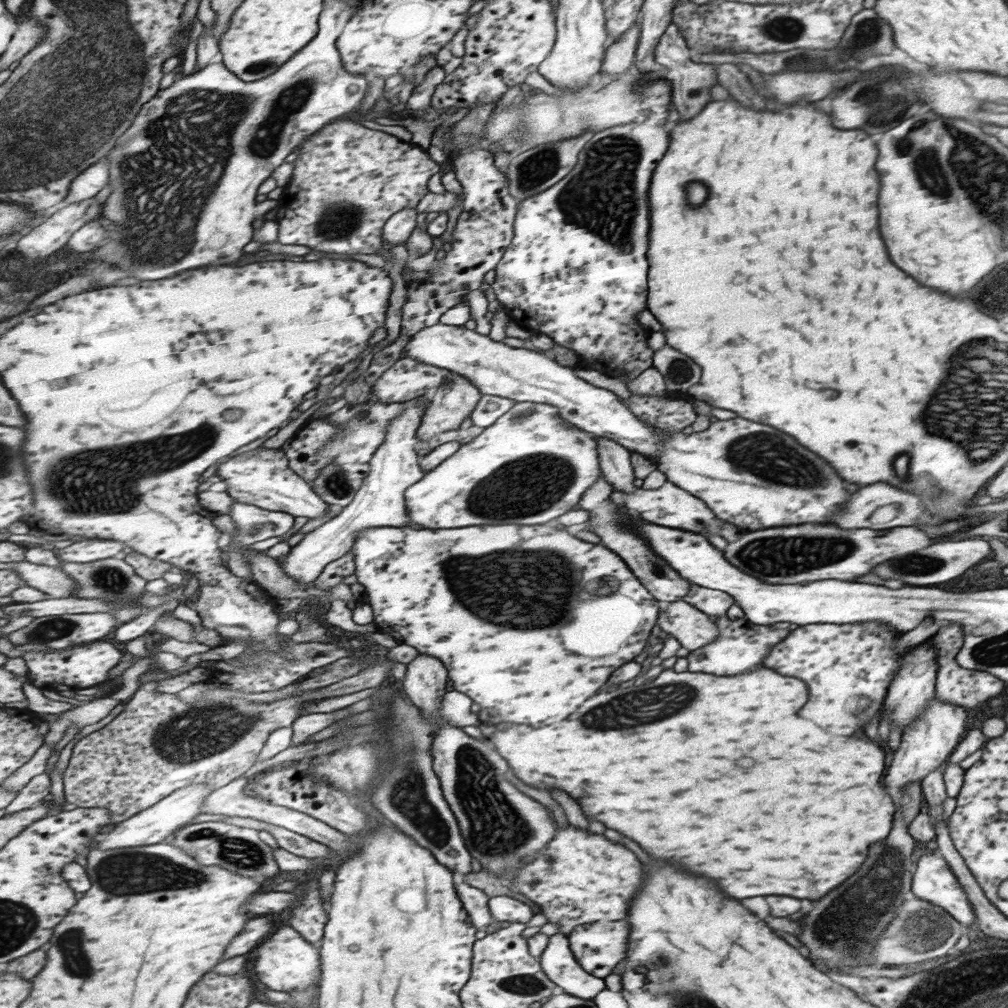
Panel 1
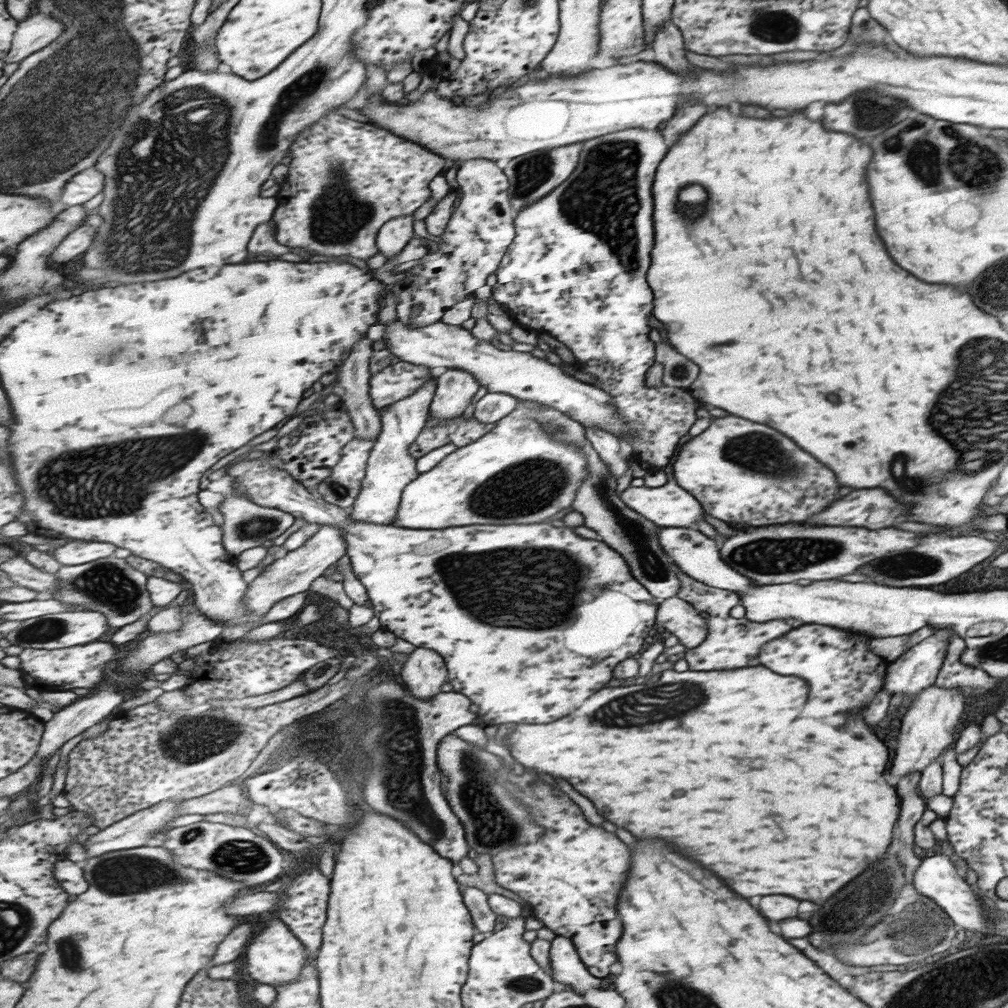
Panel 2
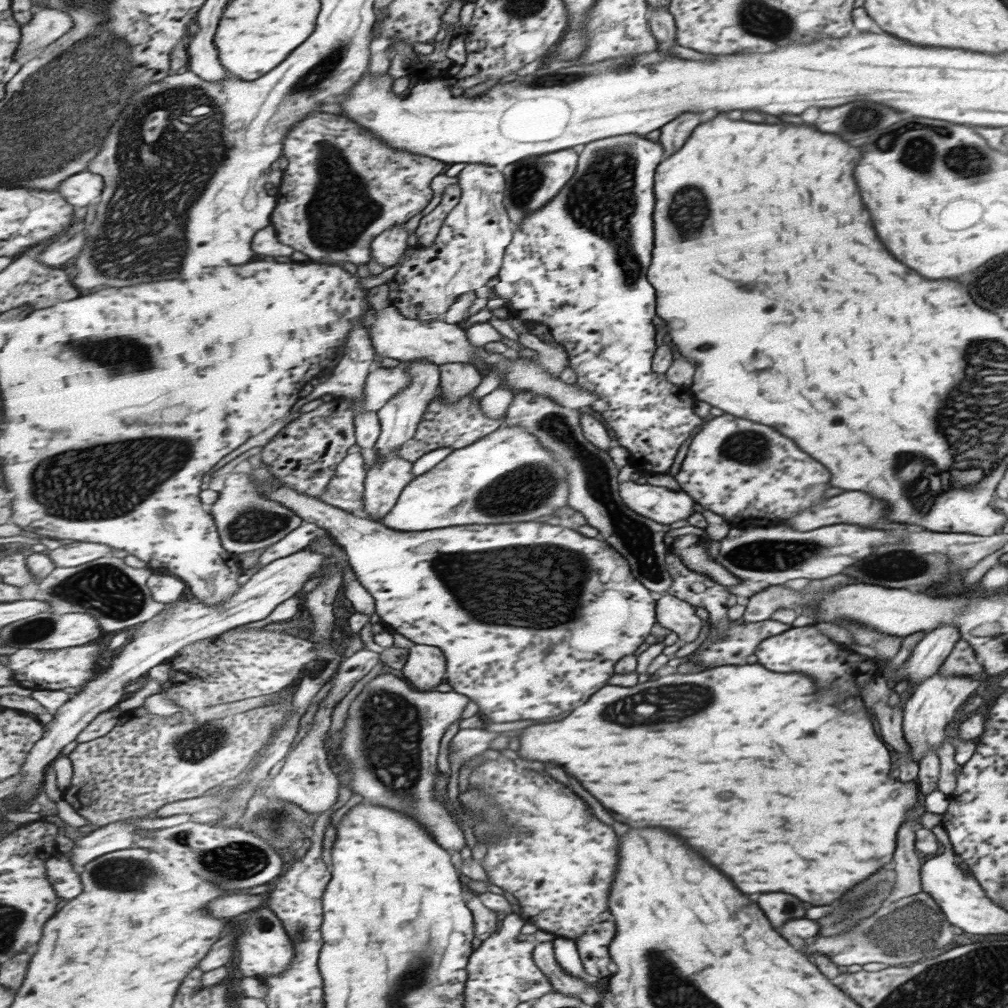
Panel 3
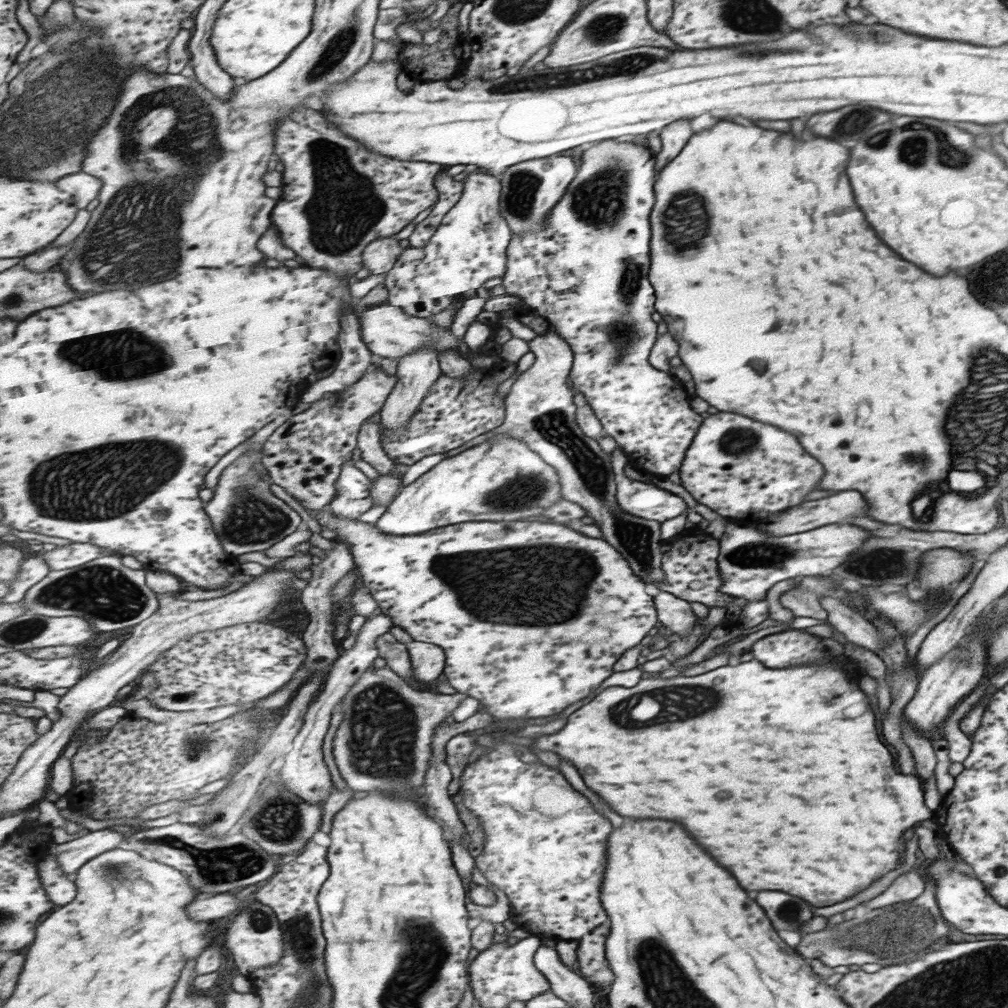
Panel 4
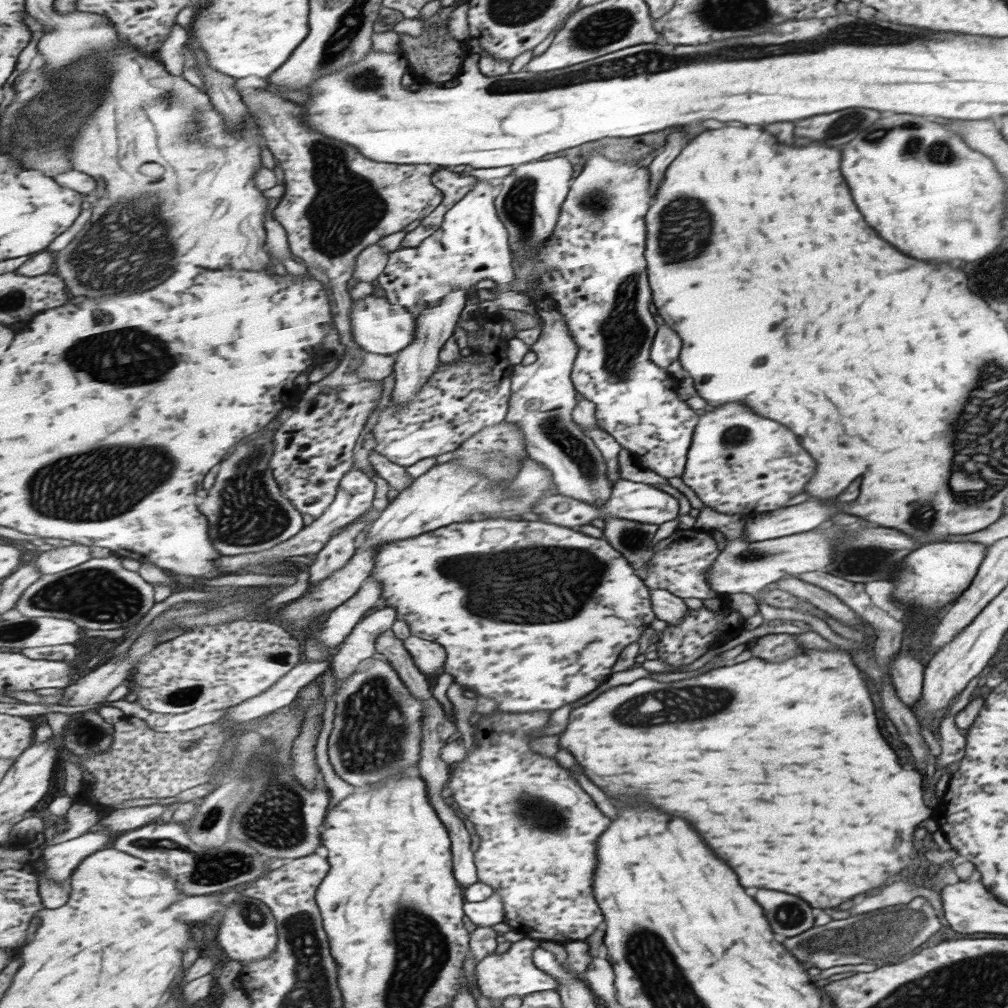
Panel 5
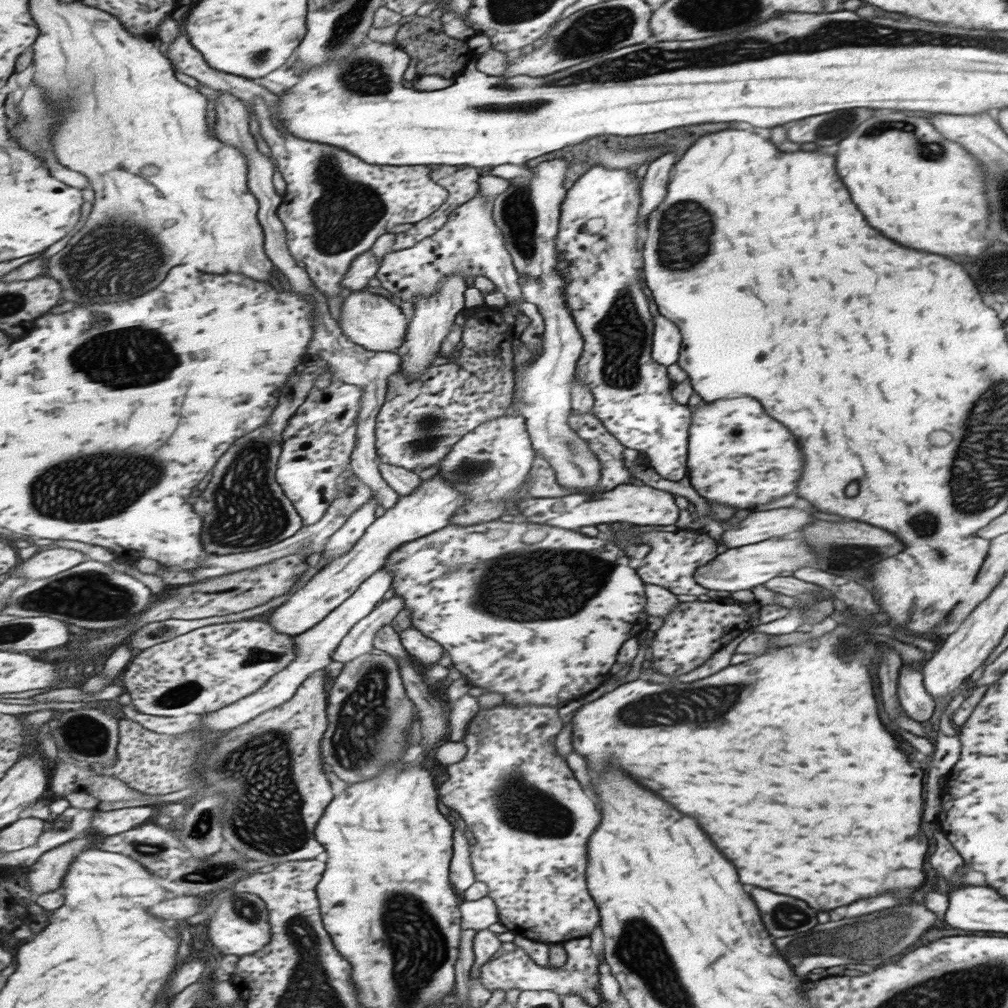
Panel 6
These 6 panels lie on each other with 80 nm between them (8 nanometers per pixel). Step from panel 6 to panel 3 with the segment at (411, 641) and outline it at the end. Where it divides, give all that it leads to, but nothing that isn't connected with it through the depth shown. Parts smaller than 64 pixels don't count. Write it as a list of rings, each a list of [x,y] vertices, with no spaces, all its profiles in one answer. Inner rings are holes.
[[[416,644],[402,674],[417,691],[429,692],[447,682],[447,667],[446,654],[439,647]]]

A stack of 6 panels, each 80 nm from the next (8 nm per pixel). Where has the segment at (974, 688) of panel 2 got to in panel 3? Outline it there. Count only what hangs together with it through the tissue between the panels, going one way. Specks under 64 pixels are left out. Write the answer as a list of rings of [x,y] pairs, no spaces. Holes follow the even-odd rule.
[[[961,638],[955,642],[943,664],[938,668],[938,674],[944,673],[970,674],[972,678],[978,678],[978,680],[985,678],[985,670],[982,668],[982,663],[979,663],[975,657],[973,647]]]

